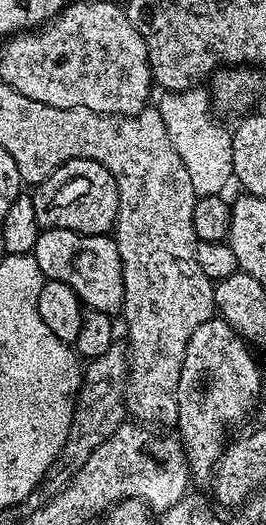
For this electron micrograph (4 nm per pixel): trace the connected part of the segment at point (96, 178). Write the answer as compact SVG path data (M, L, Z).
M70 158L48 178L42 179L30 195L37 224L43 230L72 230L78 234L107 234L114 227L119 211L115 178L97 160Z

